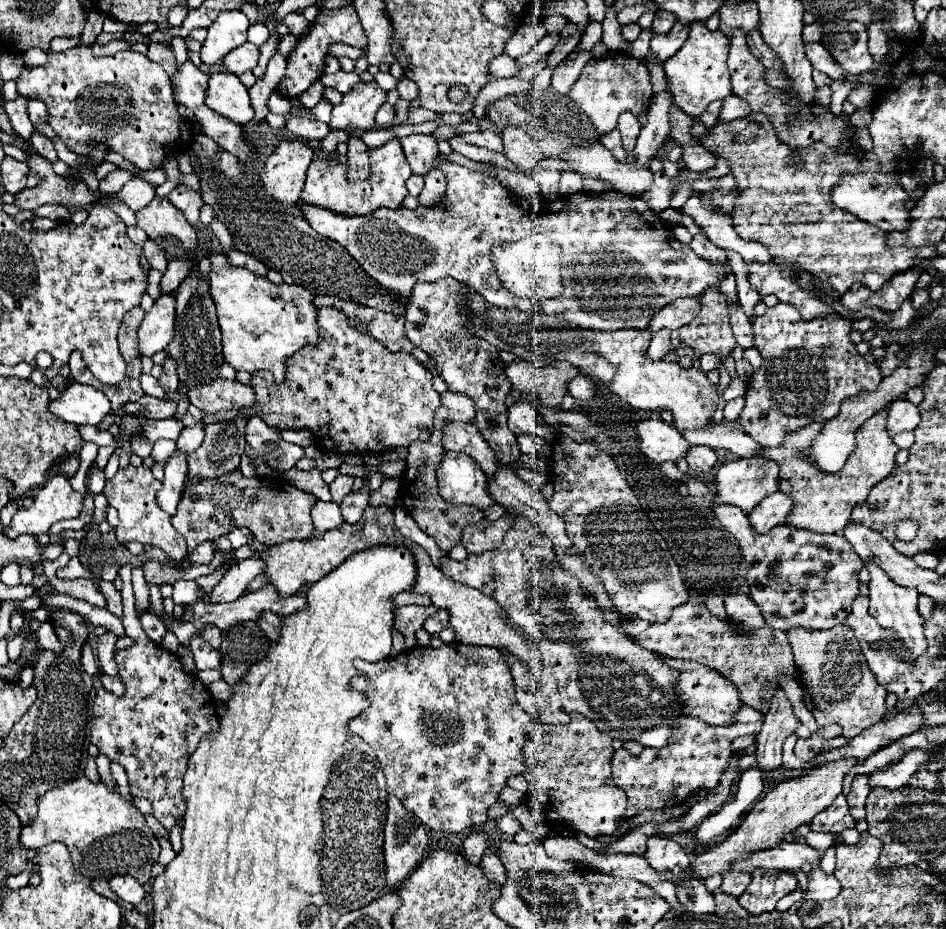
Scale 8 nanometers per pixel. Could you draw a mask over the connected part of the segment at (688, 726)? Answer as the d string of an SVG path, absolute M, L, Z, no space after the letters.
M742 708L736 712L734 720L728 726L710 726L702 720L678 718L676 730L668 738L668 744L662 748L644 748L638 756L632 756L628 750L620 748L612 758L612 776L614 782L624 788L628 796L628 808L622 814L622 822L640 814L642 810L662 810L670 806L684 804L692 794L700 790L712 790L718 786L722 770L726 768L732 750L730 744L738 736L758 734L764 714Z

